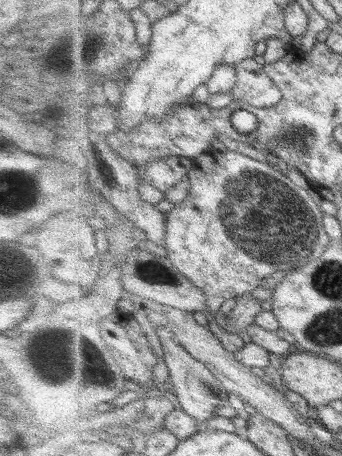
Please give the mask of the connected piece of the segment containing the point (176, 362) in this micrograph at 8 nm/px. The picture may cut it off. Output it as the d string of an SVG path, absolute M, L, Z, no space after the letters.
M165 326L156 329L160 337L164 350L163 359L170 369L169 381L174 386L174 392L180 402L179 408L188 412L199 420L199 424L204 429L207 422L219 416L219 408L228 403L227 394L225 393L223 383L211 372L211 369L201 360L197 360L177 338L175 334Z

